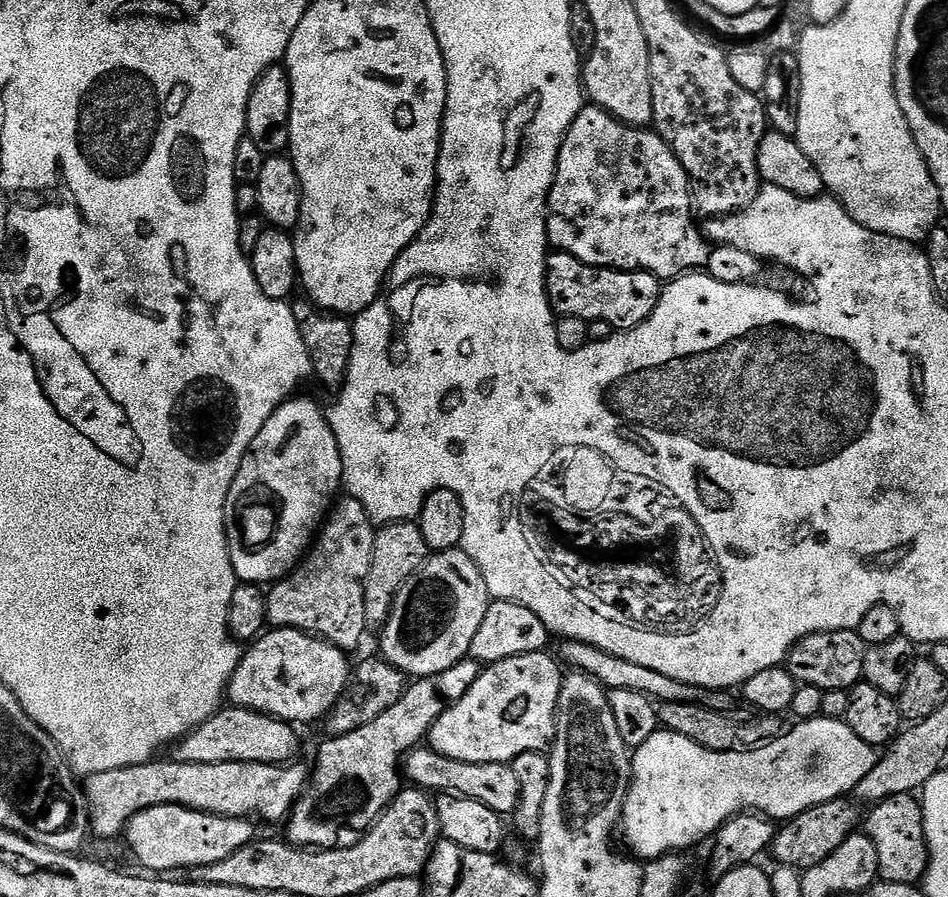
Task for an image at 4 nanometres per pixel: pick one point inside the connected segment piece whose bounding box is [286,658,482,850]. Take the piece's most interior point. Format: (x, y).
(357, 775)

